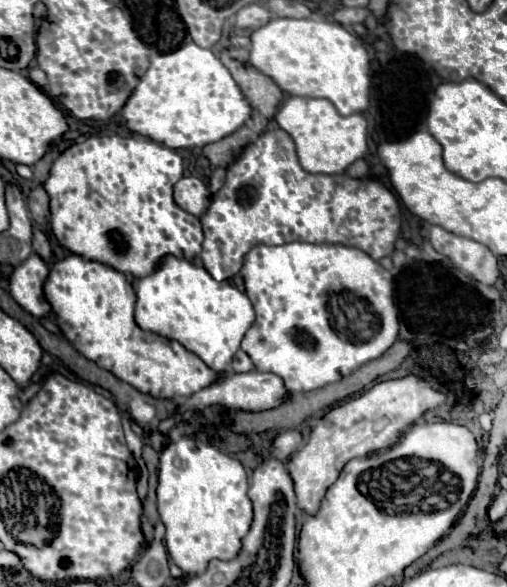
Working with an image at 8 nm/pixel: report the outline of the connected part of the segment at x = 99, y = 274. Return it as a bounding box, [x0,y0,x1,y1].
[43,253,217,399]

